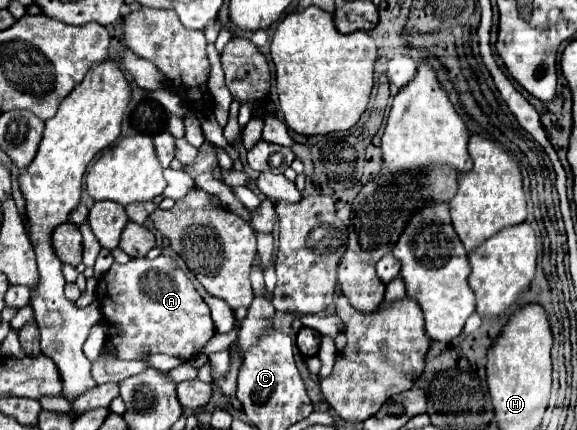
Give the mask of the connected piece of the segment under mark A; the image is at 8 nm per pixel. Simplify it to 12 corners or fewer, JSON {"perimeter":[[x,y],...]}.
{"perimeter":[[114,262],[96,298],[112,356],[190,360],[216,332],[176,262]]}

